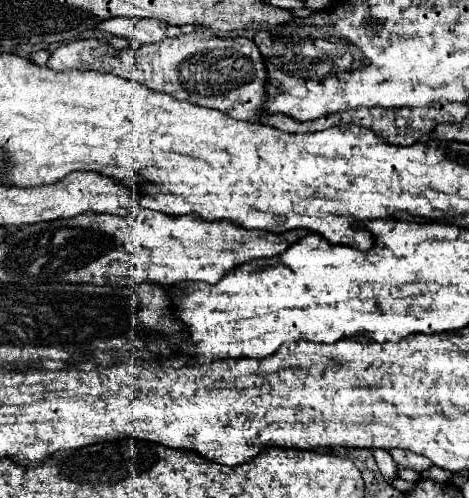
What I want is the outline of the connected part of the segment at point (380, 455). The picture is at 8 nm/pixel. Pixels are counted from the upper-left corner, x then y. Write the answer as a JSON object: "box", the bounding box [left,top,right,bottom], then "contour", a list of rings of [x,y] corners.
{"box":[374,450,396,480],"contour":[[[374,450],[374,460],[386,480],[392,480],[396,476],[396,462],[392,460],[392,456],[386,450]]]}

